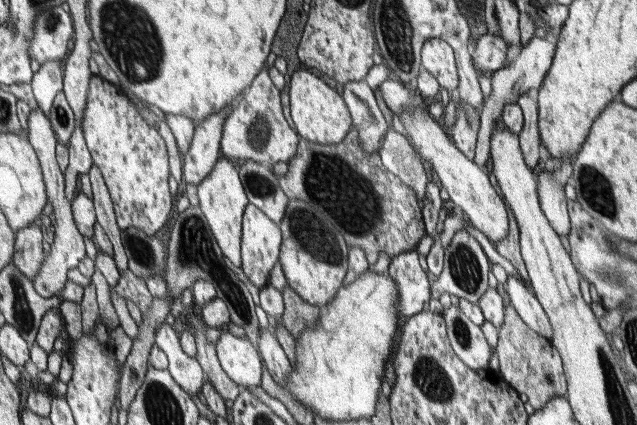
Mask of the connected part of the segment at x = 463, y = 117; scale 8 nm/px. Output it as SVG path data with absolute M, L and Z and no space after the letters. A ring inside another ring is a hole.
M458 103L456 121L450 129L450 139L470 161L474 159L474 153L476 153L474 149L478 139L478 123L480 123L480 113L476 113L476 109L470 105Z

